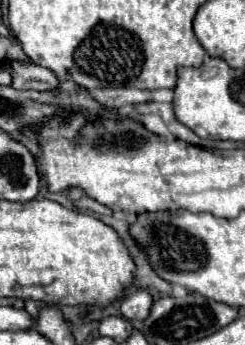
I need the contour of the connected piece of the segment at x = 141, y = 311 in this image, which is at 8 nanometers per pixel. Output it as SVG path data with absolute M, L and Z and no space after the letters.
M137 289L137 291L133 291L131 295L127 295L127 297L121 299L121 313L123 313L123 317L127 317L127 319L143 321L143 319L149 315L151 303L153 303L151 295L149 295L145 289Z

